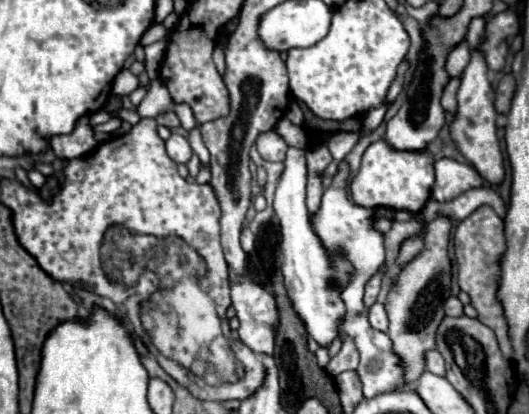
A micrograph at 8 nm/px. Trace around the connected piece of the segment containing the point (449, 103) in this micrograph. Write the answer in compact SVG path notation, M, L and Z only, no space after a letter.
M452 78L448 84L446 84L446 90L442 94L442 106L448 110L448 112L456 112L456 90L458 90L458 84L460 84L460 78Z

